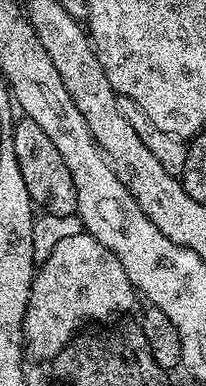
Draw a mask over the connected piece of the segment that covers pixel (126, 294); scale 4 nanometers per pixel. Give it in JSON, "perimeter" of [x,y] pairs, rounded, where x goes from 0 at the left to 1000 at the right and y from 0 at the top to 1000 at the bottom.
{"perimeter":[[[388,601],[311,619],[248,650],[238,668],[184,687],[155,723],[155,751],[117,819],[117,904],[160,935],[248,938],[286,927],[311,904],[374,870],[369,852],[422,832],[524,832],[539,821],[597,824],[670,782],[670,762],[573,671],[476,619]]]}

